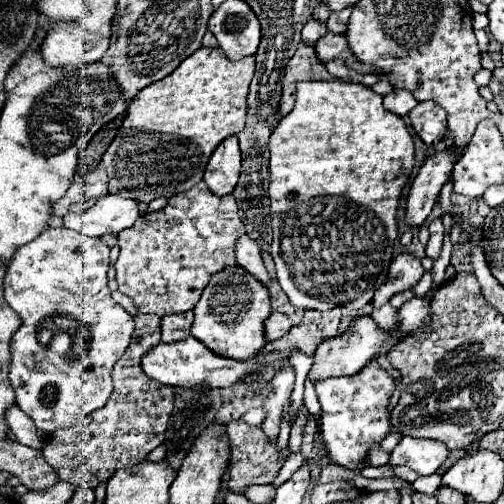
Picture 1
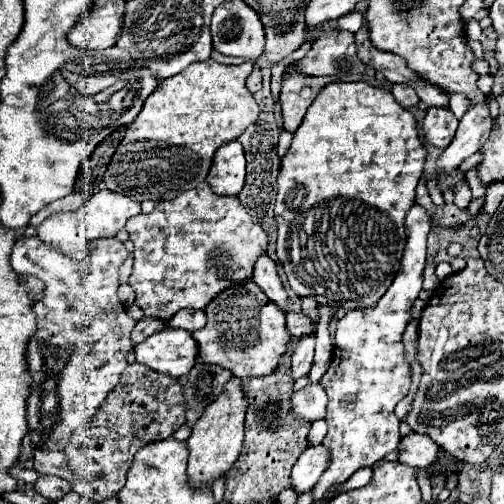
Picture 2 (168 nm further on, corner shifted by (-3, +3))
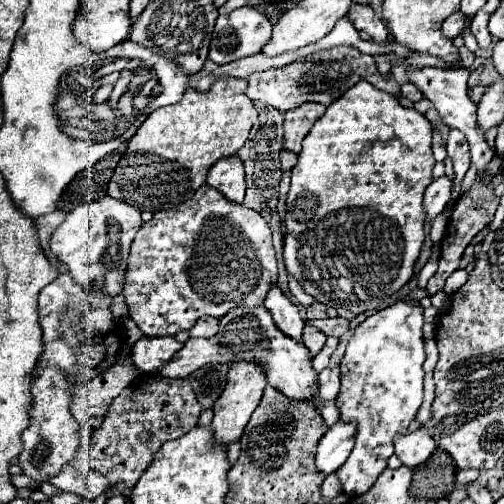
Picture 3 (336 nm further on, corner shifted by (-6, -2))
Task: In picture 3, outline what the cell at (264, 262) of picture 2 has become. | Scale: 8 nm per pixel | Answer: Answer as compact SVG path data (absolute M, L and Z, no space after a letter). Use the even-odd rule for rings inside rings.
M275 285L275 289L271 289L271 293L267 295L265 301L265 309L271 313L273 323L277 325L279 331L283 331L287 337L303 343L303 325L305 321L301 319L299 307L293 305L283 293L281 289Z

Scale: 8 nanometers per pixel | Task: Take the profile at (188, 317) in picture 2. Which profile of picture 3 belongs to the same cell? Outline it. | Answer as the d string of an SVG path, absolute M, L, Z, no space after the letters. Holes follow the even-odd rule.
M207 317L207 319L199 319L195 327L189 331L189 335L191 337L213 337L217 331L219 331L219 319Z

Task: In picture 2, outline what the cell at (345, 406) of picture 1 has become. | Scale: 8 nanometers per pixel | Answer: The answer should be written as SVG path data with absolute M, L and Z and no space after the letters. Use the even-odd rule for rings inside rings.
M414 208L406 216L406 248L404 248L404 258L400 264L398 274L394 276L392 286L386 290L386 294L378 300L374 308L358 308L346 312L338 320L338 330L336 330L336 348L334 356L330 362L330 368L322 376L320 384L324 386L328 394L328 408L326 408L326 422L328 422L328 434L324 438L324 446L330 448L330 466L318 480L318 484L312 488L314 500L322 498L332 486L338 486L346 482L356 470L364 466L372 466L374 462L382 460L388 452L396 450L400 442L400 420L394 414L394 406L398 400L402 400L410 388L410 364L404 358L404 348L402 348L402 332L410 320L410 306L418 298L418 292L422 290L422 270L426 264L426 234L430 232L430 216L426 214L424 208Z

